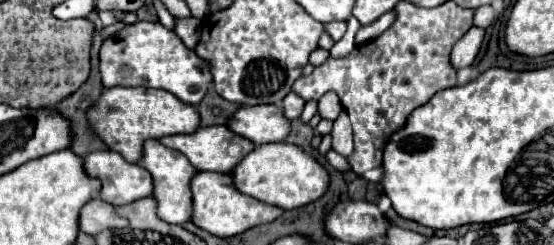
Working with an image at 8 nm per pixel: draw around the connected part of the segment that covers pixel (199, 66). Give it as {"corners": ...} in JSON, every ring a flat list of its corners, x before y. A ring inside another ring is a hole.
{"corners":[[135,22,121,32,107,38,99,52,101,58,101,80,105,88,113,86,145,86,163,88,175,94,179,100,197,106,209,86,213,84,213,74,209,62,199,58,195,50,187,48,183,40,159,22]]}

